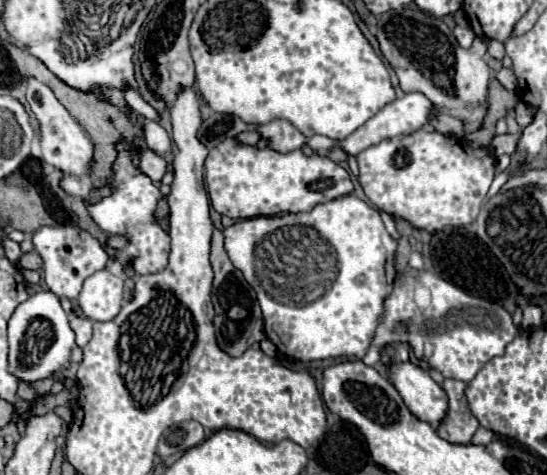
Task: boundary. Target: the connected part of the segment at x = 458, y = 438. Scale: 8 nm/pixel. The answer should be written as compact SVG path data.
M447 379L443 383L443 389L449 397L449 411L447 411L447 417L441 421L441 425L437 427L437 433L441 439L445 439L449 443L465 445L471 441L473 433L479 427L479 421L475 419L475 415L469 413L467 399L463 395L465 383Z

